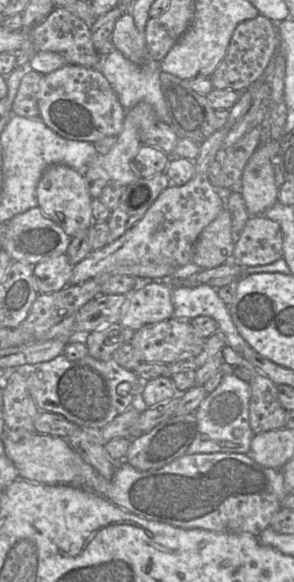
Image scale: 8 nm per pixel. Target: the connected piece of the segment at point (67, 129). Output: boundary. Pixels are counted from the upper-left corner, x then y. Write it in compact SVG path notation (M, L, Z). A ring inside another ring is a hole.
M66 65L45 74L38 90L39 116L64 138L96 142L104 137L117 137L123 129L125 108L105 78L96 68Z

